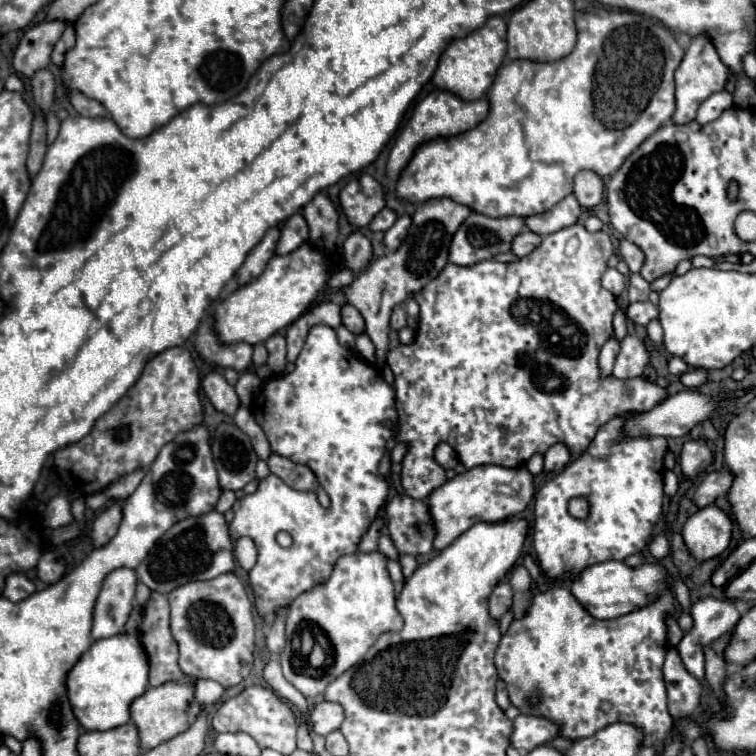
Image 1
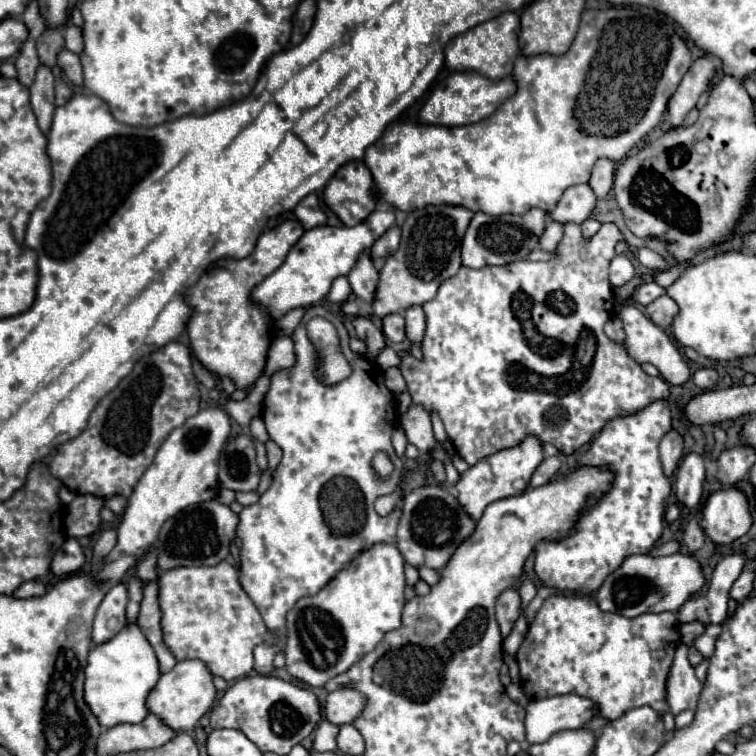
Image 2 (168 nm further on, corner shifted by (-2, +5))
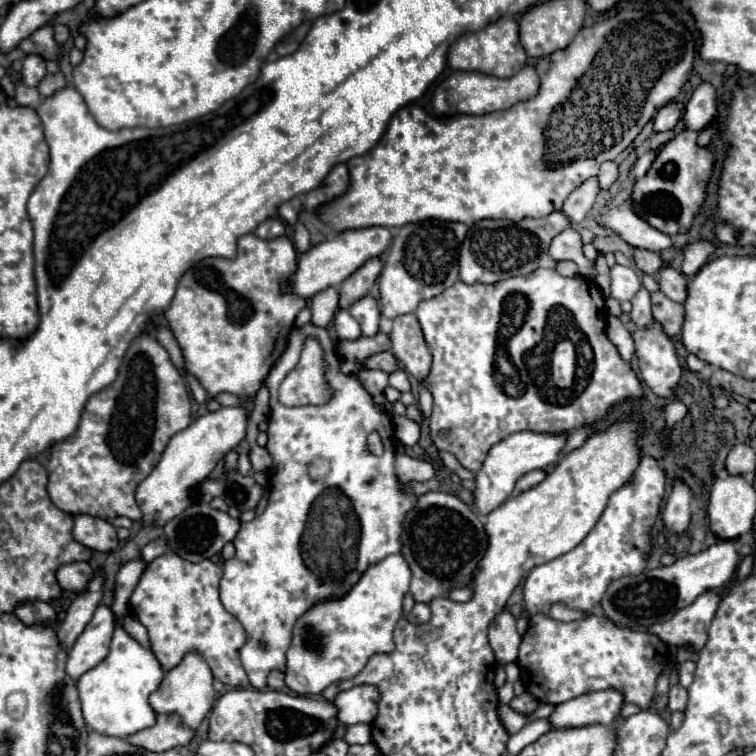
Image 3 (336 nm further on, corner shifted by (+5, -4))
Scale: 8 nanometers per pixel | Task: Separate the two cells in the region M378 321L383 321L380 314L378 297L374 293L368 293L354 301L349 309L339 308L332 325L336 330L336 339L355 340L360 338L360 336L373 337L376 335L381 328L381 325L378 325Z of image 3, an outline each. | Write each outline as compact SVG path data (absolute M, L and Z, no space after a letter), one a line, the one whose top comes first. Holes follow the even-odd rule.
M368 293L364 297L354 301L347 309L361 327L363 337L373 337L380 330L382 322L379 300L374 293Z
M339 308L332 325L336 330L336 339L355 340L362 336L358 321L347 309Z

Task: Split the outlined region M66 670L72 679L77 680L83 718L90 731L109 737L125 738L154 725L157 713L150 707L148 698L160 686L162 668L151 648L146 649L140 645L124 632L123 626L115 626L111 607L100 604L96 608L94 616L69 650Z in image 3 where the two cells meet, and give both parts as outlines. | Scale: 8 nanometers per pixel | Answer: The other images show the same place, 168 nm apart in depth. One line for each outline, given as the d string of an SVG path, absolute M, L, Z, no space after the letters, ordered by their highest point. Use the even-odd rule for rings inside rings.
M100 604L69 650L66 670L72 679L77 680L108 656L114 627L112 608Z
M115 626L108 656L77 679L82 714L89 730L100 735L125 738L142 731L142 729L152 727L157 713L150 707L148 698L152 692L158 689L162 678L162 668L151 648L146 649L140 645L138 641L124 632L123 626Z

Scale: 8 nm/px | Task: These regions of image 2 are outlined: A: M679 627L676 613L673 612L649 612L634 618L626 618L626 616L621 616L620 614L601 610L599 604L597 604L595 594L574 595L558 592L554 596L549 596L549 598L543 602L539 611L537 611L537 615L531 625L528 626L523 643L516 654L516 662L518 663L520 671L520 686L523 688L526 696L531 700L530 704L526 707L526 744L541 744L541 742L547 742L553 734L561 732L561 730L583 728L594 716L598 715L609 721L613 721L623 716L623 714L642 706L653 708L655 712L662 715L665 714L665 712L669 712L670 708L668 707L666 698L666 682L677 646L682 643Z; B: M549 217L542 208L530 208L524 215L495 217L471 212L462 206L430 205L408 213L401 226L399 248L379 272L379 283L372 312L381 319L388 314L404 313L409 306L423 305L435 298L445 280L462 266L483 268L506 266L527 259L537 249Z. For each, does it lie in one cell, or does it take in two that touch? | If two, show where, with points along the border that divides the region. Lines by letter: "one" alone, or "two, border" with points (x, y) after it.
A: two, border (531, 700), (541, 699), (550, 695), (577, 693), (591, 699), (597, 705), (598, 714)
B: two, border (474, 213), (462, 237), (460, 246), (462, 264)

